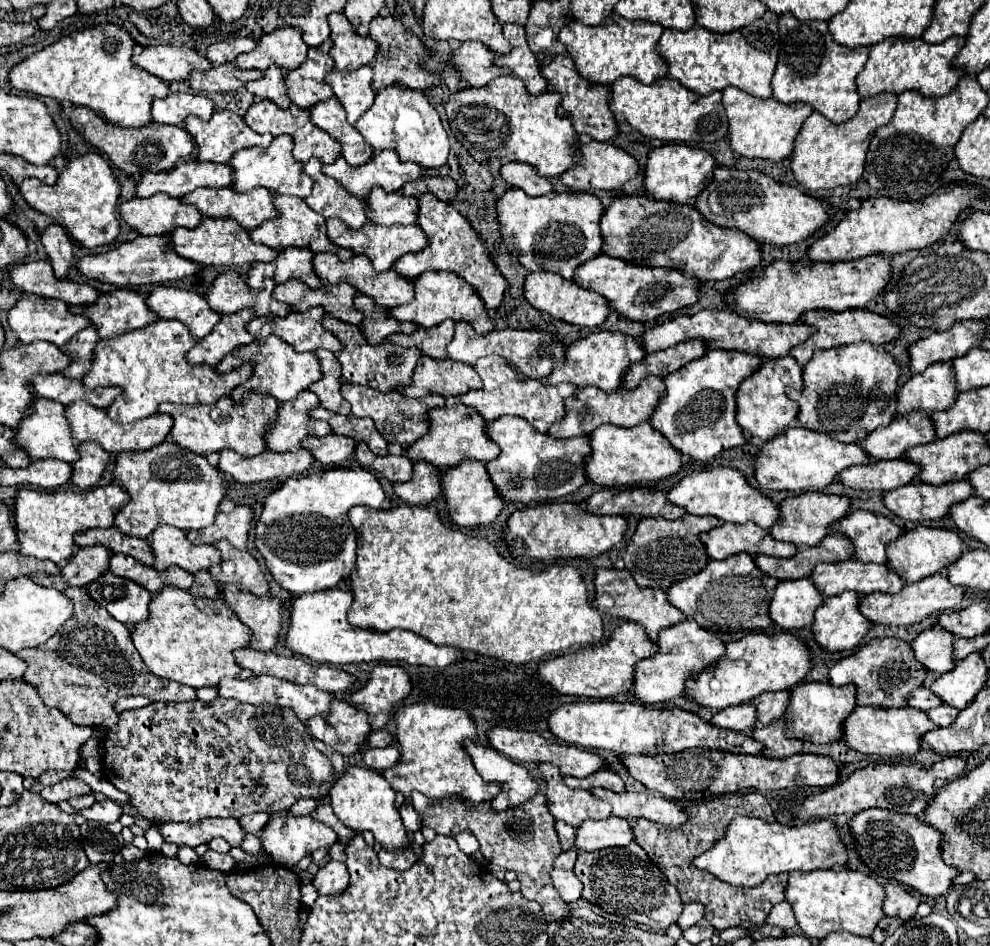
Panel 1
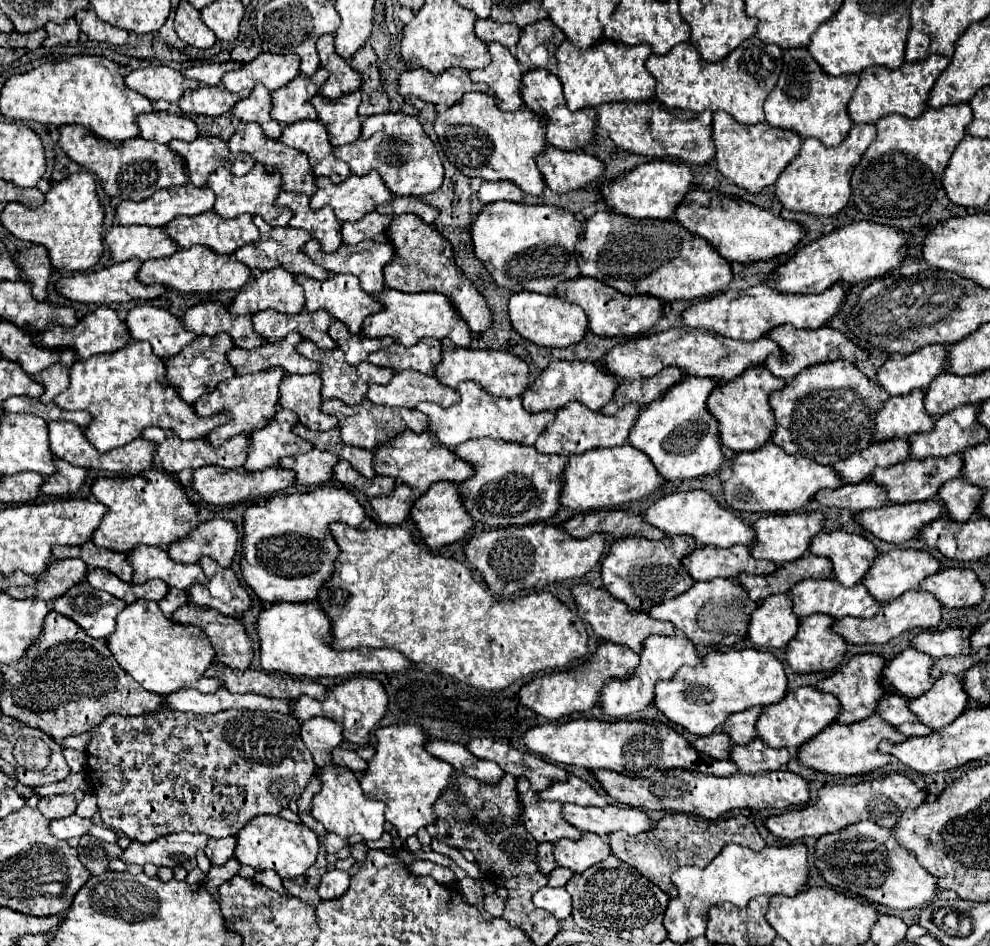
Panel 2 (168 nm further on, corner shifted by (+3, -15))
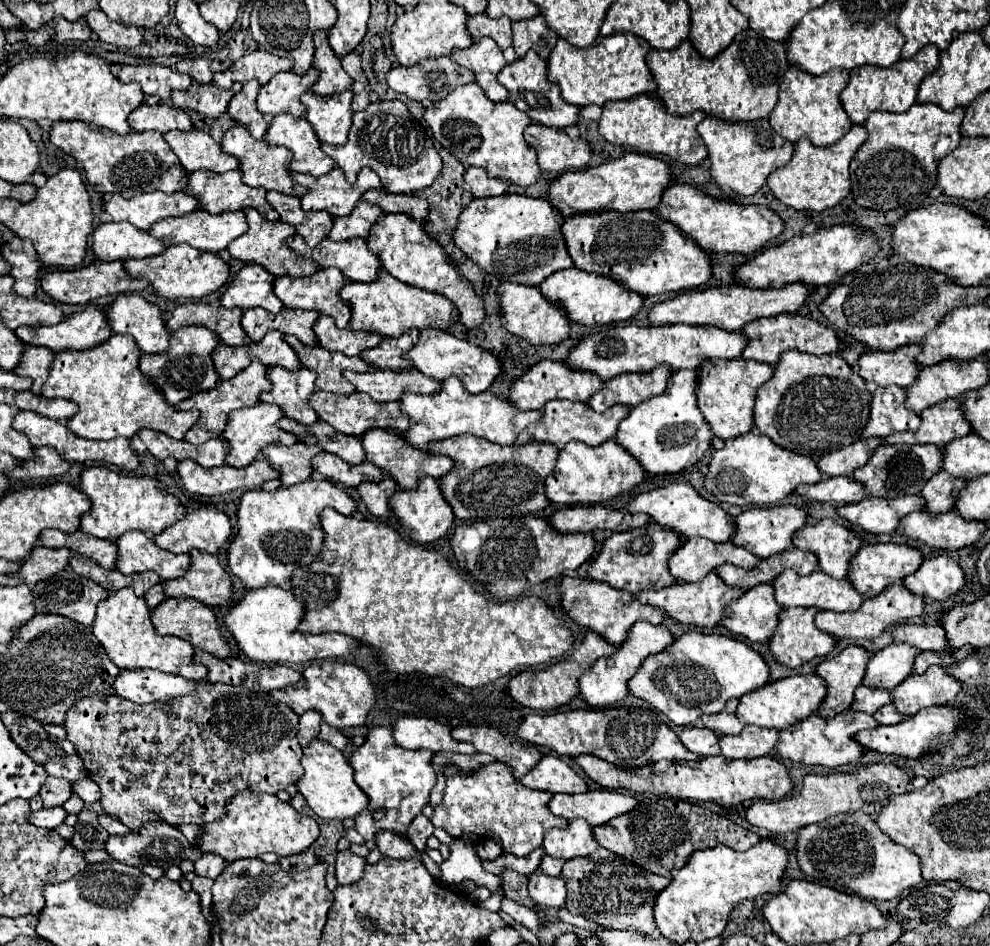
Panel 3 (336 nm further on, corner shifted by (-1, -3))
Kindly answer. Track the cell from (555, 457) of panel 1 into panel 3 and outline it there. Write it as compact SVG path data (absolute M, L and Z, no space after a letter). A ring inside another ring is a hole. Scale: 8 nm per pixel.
M461 434L455 438L445 438L439 442L431 442L425 448L429 454L449 456L455 466L449 474L441 476L439 488L447 504L451 504L453 514L457 520L487 520L487 518L503 518L503 516L519 516L519 514L533 514L549 506L545 496L545 478L553 472L557 462L557 448L543 442L529 442L523 446L499 446L483 438L475 438L471 434Z

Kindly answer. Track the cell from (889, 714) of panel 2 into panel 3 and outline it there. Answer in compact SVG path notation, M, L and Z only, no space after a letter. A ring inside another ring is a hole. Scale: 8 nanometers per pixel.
M859 686L855 690L855 704L851 704L853 712L865 712L865 714L875 714L877 708L885 706L891 702L891 696L887 690L879 690L879 688L867 688L867 686Z

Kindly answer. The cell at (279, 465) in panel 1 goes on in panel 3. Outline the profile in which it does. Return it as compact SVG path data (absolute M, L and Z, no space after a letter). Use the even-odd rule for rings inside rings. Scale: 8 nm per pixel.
M265 458L251 462L247 468L233 468L233 466L199 468L197 462L183 460L177 462L177 474L185 490L201 496L219 496L237 488L253 490L259 488L263 482L279 476L279 472L273 470Z

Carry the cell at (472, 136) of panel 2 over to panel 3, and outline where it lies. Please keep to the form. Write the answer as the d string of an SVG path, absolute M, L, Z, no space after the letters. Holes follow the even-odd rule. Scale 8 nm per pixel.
M471 82L455 88L439 104L427 108L423 118L431 126L433 138L461 164L483 168L487 176L517 186L531 186L539 180L541 170L535 150L523 140L523 132L531 122L529 116L519 112L511 102L491 102L479 84Z

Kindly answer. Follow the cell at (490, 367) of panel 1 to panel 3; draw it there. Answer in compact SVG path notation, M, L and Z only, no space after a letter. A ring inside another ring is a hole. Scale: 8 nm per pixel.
M457 376L443 380L441 390L427 396L407 392L401 396L401 412L411 420L411 428L403 434L413 448L423 448L433 440L445 440L459 434L473 434L499 446L513 446L515 438L529 424L541 420L543 412L517 412L509 400L501 400L489 392L469 394Z

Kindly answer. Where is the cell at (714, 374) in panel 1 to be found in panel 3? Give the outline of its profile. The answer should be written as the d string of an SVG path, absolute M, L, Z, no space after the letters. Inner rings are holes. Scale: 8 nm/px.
M675 370L669 376L669 384L661 396L645 400L629 410L627 418L621 420L615 442L623 446L647 474L675 474L703 458L711 446L711 428L701 416L695 400L697 372Z

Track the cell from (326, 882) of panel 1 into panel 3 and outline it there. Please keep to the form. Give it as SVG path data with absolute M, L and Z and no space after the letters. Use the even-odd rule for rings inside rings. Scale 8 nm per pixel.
M343 850L337 854L337 880L339 884L353 884L363 876L363 868L365 868L365 858L353 854L351 850Z

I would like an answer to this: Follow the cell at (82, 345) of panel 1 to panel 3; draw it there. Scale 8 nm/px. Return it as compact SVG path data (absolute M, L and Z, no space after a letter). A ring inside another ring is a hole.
M27 346L21 362L17 364L17 368L13 370L19 376L27 376L33 380L33 394L41 394L41 386L45 384L47 376L49 376L49 366L53 362L53 352L49 352L47 348L31 348Z

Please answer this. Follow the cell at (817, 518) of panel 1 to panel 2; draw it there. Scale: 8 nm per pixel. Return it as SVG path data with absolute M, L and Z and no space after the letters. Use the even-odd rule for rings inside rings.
M803 512L803 514L771 514L763 516L753 524L757 532L757 544L751 546L751 554L761 560L773 560L775 564L799 560L799 556L805 556L809 552L809 544L815 534L819 534L825 528L825 514L821 512Z

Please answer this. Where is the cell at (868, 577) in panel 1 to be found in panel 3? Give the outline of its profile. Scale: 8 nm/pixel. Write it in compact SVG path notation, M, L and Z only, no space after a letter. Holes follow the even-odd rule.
M819 570L807 574L807 576L799 576L797 572L781 572L773 584L775 588L775 600L777 604L789 608L789 606L803 606L803 608L819 608L819 610L833 610L833 612L851 612L855 608L861 606L863 596L849 584L849 580L835 580Z

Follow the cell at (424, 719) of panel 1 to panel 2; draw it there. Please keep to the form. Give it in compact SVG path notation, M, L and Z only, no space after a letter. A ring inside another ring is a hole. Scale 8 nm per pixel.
M417 724L379 728L375 736L375 756L369 762L369 770L361 778L361 788L367 794L373 792L379 800L387 804L387 820L397 828L397 834L401 838L407 838L437 820L435 802L443 792L453 788L455 770L451 768L451 764L431 756L425 750L429 734Z

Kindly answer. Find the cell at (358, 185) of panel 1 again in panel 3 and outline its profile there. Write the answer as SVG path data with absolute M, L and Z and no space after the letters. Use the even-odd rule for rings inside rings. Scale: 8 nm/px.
M339 168L317 178L291 172L291 180L309 188L309 192L301 198L303 210L325 210L331 212L331 216L347 216L367 190L381 188L379 176L369 168L359 172L355 184L349 184Z

